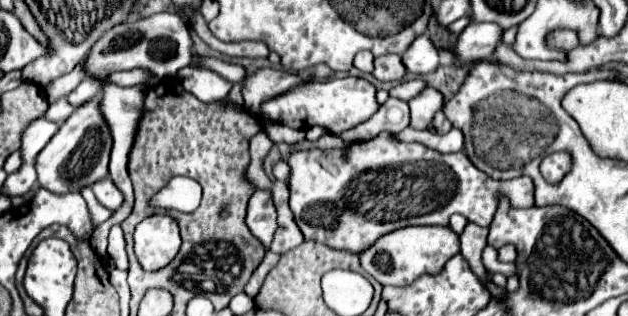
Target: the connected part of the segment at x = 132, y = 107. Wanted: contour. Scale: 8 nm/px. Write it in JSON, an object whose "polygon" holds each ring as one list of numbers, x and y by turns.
{"polygon":[[105,85,103,89,103,97,101,97,101,113,107,119,109,127,111,127,111,135,113,135,113,151,111,151,111,163,109,163,109,175,113,179,113,183,123,191,125,201,123,205,111,215,111,219,107,219,105,223,99,225,99,229,91,235,91,245,93,251,99,257,107,255,107,235,109,229,115,223,121,223,133,209,133,187,131,187,131,179,129,179,129,171,127,171,127,163,129,163,129,149,133,149,133,141,139,129,139,121,141,121,141,105,143,105,143,85,135,85,135,87,117,87,117,85]]}

